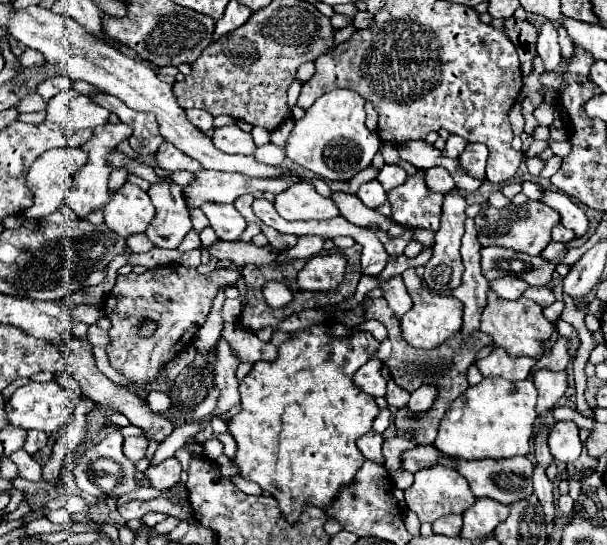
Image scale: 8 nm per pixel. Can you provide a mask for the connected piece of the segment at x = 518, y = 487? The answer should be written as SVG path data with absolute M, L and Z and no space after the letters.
M510 457L510 459L480 459L480 461L466 461L466 459L454 459L456 471L464 475L464 479L470 485L470 491L474 497L490 497L504 505L516 503L520 499L528 499L534 493L532 487L532 471L534 465L528 457Z

